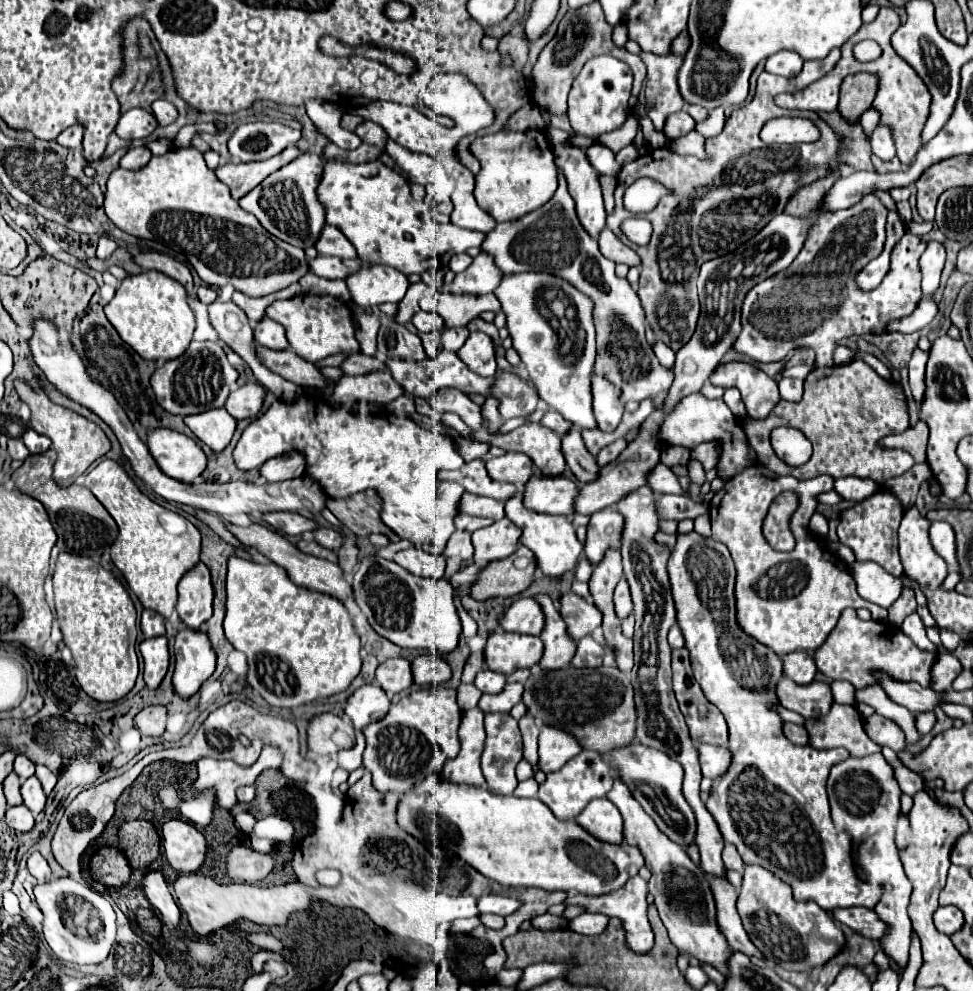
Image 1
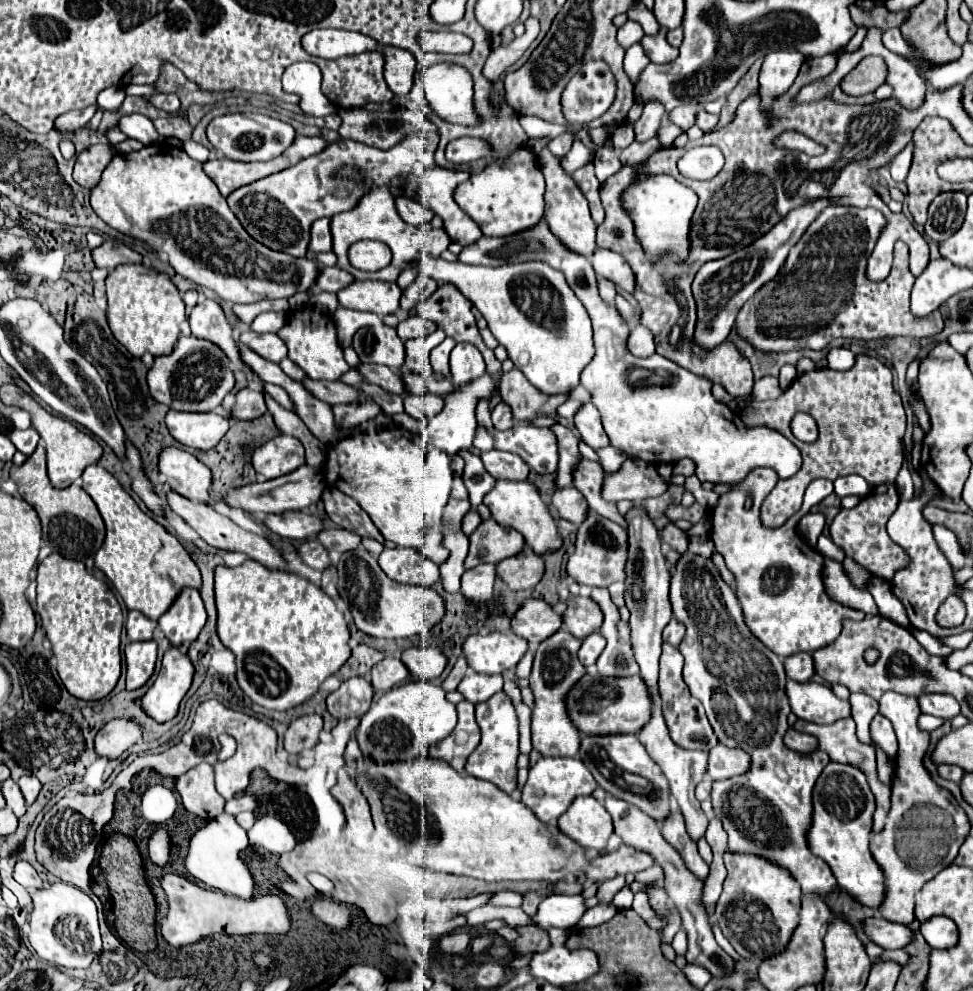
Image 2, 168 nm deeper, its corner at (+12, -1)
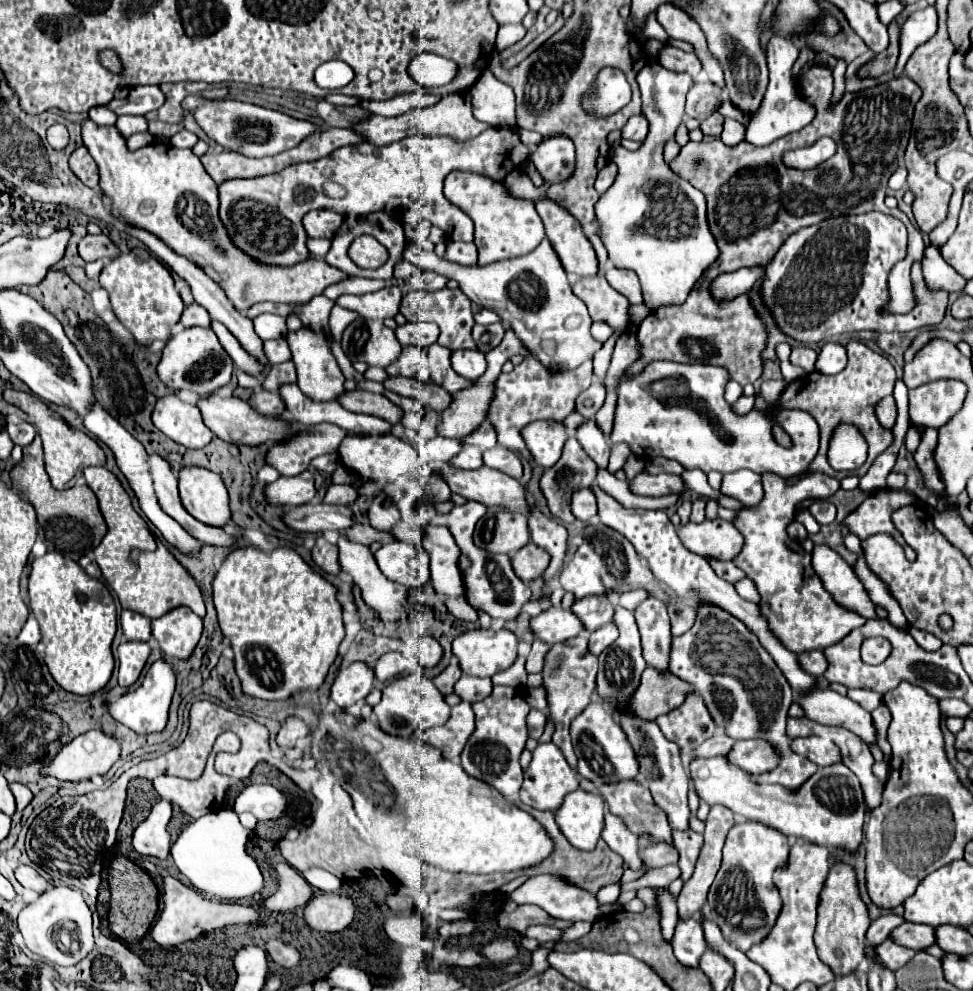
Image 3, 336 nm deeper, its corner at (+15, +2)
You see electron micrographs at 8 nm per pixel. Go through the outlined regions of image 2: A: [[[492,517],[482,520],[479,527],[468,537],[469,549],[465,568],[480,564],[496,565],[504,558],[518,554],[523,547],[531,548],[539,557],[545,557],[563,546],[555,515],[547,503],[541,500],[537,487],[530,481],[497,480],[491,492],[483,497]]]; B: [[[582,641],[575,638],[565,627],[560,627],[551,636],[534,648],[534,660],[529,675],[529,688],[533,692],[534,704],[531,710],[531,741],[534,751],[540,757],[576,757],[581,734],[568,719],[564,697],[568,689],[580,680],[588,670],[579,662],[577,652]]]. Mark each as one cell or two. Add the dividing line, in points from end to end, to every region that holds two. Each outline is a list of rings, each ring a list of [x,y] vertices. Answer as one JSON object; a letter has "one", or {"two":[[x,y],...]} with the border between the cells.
{"A":{"two":[[492,516],[497,523],[504,527],[514,528],[523,537],[523,543],[526,546]]},"B":"one"}

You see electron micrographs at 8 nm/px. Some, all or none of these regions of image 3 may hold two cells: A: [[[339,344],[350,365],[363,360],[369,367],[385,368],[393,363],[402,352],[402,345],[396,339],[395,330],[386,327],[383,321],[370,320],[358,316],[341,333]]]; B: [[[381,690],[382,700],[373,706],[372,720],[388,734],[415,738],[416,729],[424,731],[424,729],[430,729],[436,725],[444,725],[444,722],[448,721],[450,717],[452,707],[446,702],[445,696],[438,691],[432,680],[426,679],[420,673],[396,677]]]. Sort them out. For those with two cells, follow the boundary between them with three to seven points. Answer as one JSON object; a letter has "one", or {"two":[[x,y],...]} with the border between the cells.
{"A":"one","B":"one"}

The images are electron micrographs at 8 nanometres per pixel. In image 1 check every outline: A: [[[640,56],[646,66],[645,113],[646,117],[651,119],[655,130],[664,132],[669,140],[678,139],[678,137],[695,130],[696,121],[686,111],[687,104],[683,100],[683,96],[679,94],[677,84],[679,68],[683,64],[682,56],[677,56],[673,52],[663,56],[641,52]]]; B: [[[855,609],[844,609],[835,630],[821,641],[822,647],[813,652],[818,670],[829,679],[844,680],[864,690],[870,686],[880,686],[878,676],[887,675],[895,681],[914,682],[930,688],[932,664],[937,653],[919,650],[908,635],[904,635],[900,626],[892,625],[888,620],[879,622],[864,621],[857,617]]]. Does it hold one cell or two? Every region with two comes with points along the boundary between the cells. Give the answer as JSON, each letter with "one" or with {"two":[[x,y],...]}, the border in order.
{"A":{"two":[[684,109],[670,114],[665,119],[663,123],[664,131]]},"B":"one"}

